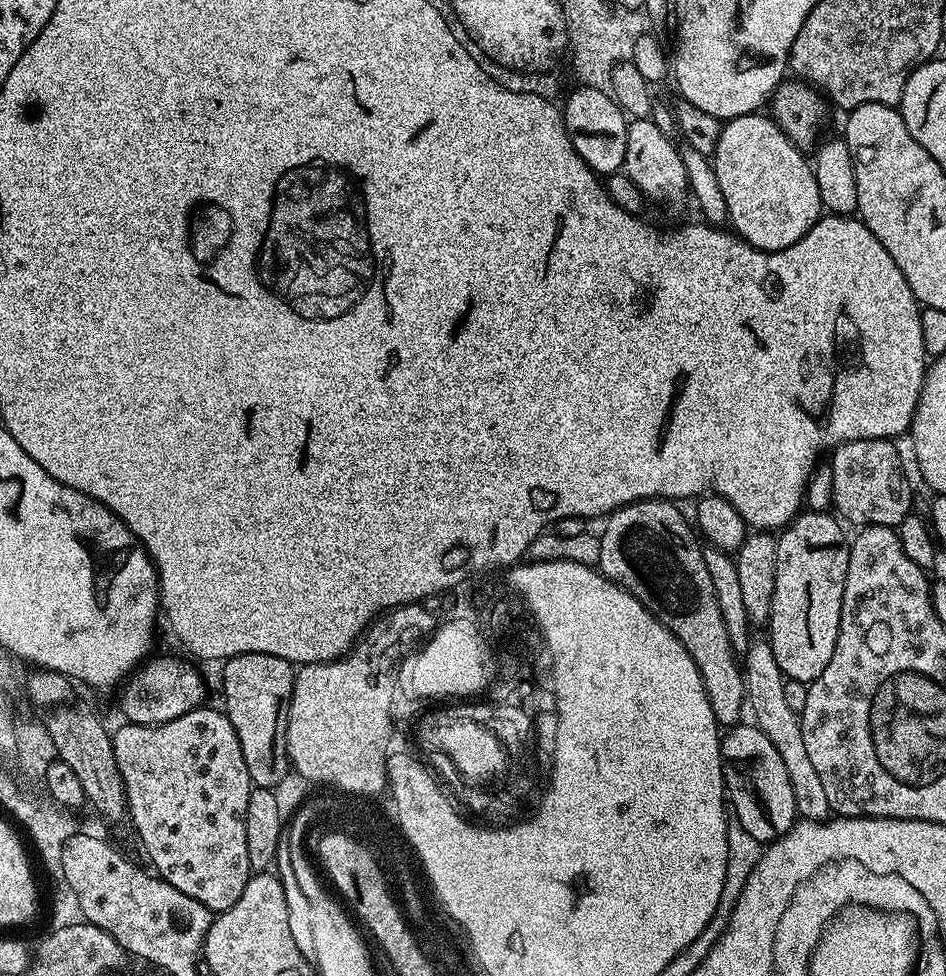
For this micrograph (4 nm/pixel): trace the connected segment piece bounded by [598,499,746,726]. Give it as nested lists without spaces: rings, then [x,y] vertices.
[[[661,499],[639,500],[617,508],[603,521],[604,532],[599,533],[598,568],[605,578],[634,594],[686,646],[694,666],[698,666],[716,723],[735,726],[746,712],[745,675],[706,570],[704,548],[689,517],[687,520],[676,508],[673,501]]]

